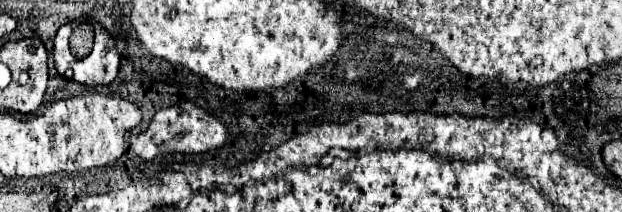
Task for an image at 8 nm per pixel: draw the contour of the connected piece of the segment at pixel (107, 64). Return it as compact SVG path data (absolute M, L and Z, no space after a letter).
M92 20L94 26L94 48L86 58L80 58L74 62L74 82L84 86L98 86L98 84L110 84L120 66L120 56L114 48L112 36Z

